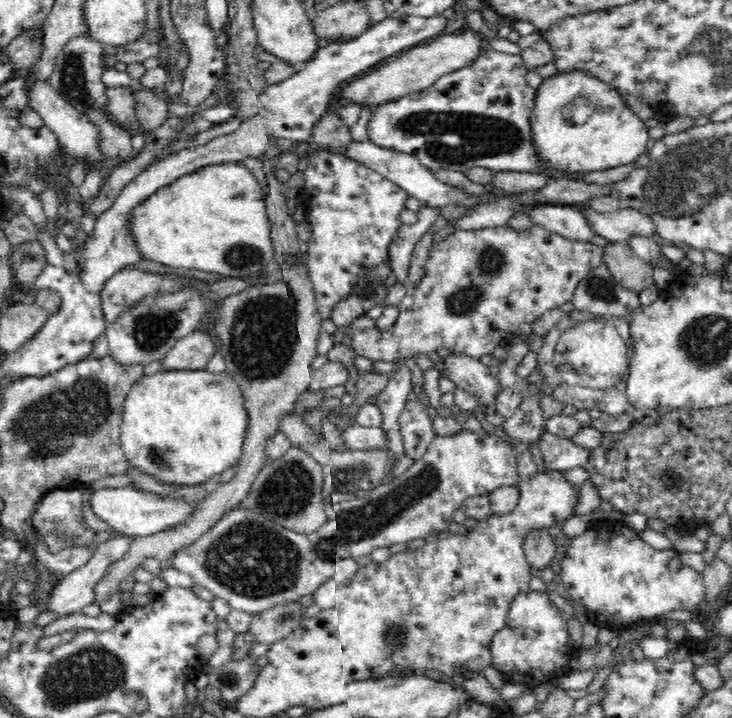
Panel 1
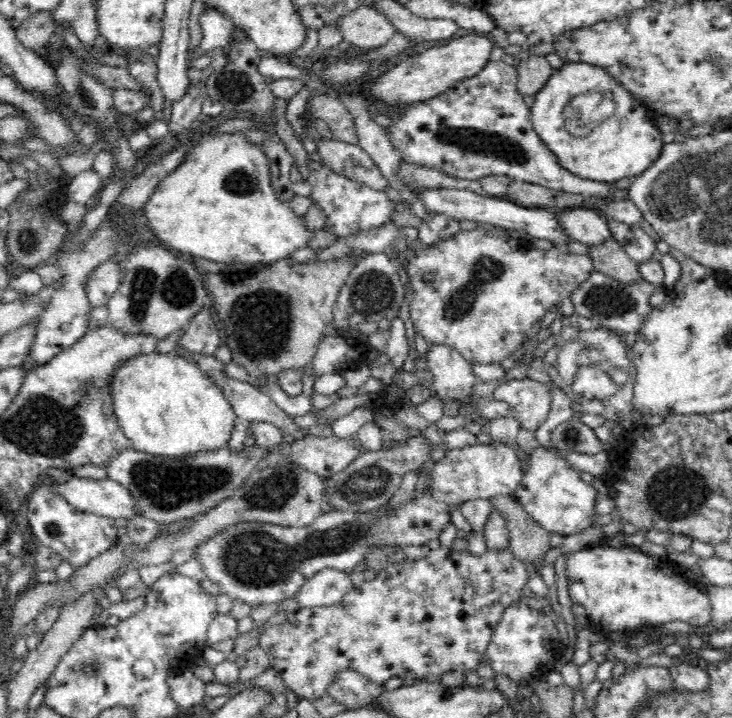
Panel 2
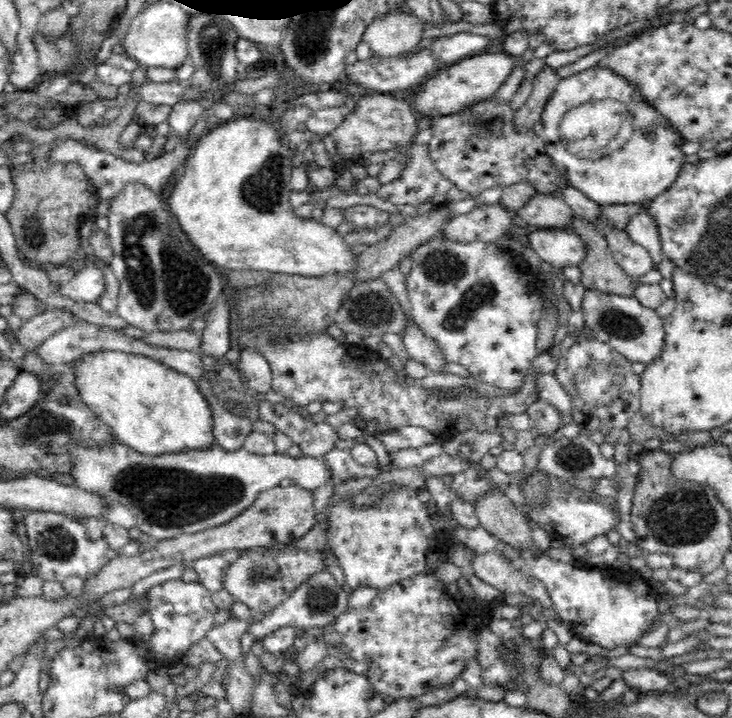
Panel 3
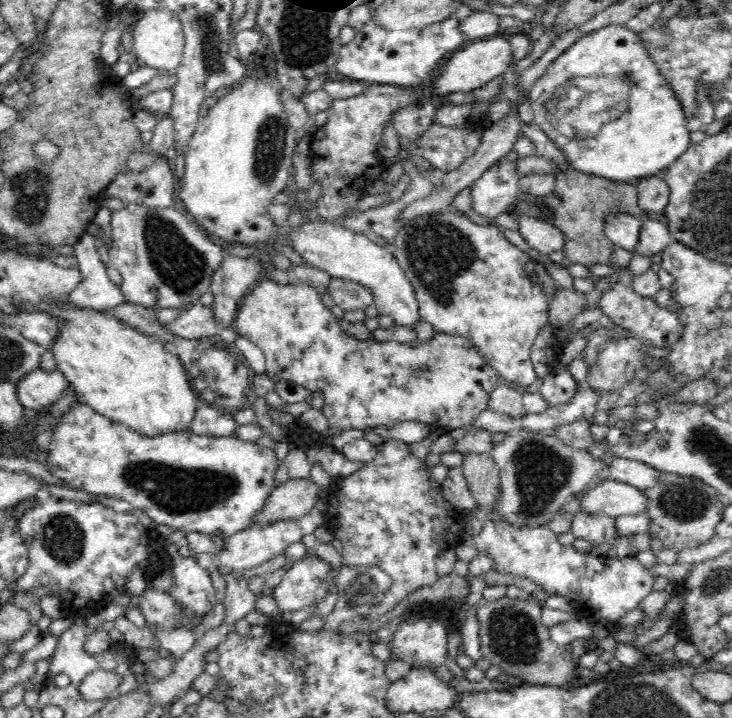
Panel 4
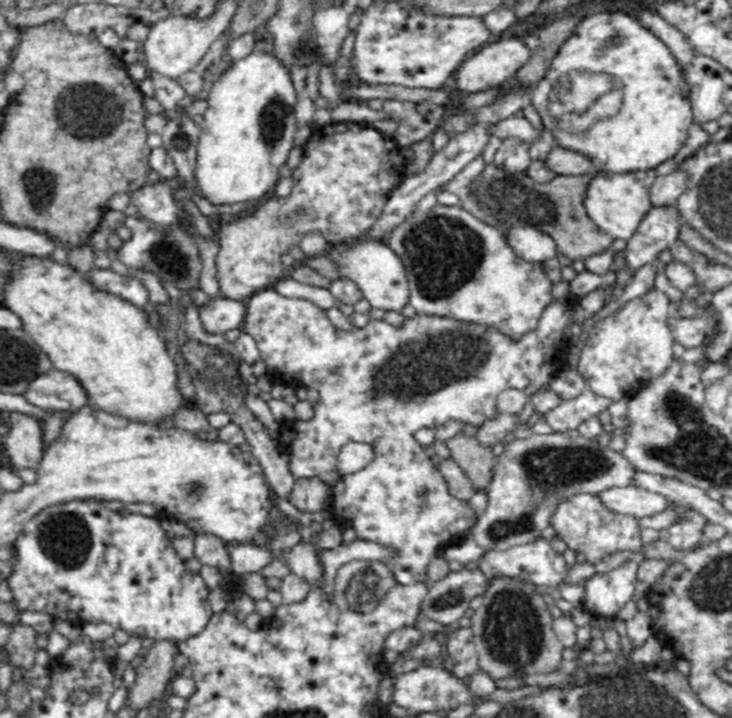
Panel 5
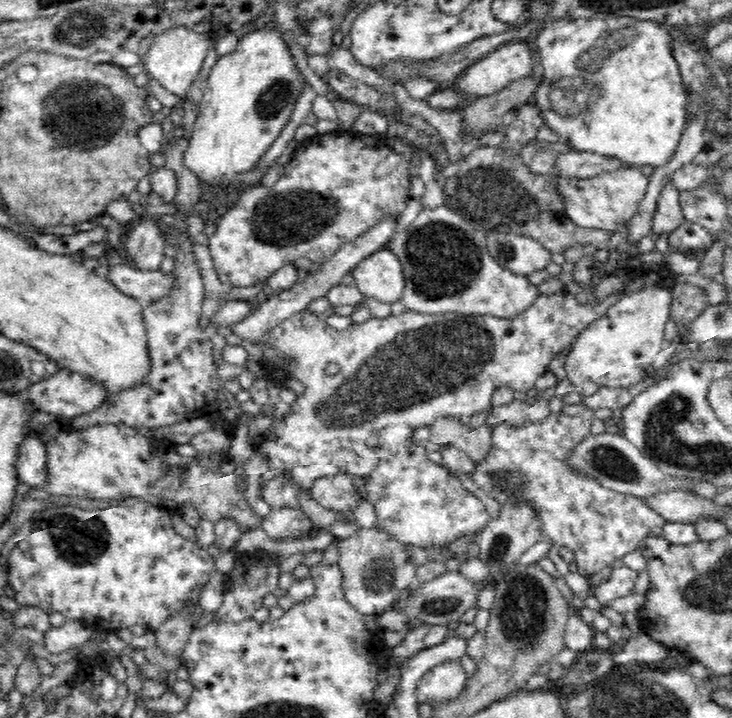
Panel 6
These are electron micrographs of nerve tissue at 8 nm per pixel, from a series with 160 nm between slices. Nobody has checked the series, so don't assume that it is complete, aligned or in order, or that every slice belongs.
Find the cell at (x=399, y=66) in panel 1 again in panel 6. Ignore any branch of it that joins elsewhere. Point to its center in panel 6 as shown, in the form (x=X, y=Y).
(x=512, y=62)

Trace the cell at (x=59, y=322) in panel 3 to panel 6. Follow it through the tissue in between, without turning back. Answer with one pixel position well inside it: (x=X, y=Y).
(x=148, y=287)

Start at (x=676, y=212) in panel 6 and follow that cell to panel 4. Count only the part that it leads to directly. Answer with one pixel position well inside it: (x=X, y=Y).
(x=655, y=237)

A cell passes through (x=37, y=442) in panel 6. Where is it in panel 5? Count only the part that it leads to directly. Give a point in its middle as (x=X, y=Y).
(x=24, y=444)

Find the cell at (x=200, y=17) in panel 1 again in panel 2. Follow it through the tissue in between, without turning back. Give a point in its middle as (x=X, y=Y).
(x=184, y=113)

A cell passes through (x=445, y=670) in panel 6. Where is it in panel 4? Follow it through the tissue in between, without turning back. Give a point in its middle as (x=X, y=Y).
(x=420, y=690)

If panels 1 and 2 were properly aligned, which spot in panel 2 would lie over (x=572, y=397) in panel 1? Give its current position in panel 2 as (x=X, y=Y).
(x=574, y=405)

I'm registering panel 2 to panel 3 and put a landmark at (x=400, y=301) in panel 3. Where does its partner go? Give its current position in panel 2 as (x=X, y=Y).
(x=396, y=285)

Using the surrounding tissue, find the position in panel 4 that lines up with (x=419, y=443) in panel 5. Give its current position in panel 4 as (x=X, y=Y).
(x=419, y=443)

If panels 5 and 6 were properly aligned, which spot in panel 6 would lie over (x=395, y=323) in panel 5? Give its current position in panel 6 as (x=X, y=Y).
(x=387, y=326)

